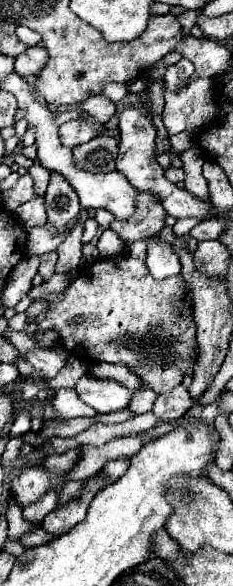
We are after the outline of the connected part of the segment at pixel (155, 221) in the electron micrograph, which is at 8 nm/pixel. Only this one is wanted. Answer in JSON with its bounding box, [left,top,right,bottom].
[109,193,165,245]

